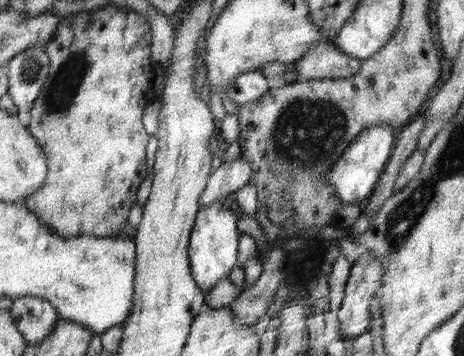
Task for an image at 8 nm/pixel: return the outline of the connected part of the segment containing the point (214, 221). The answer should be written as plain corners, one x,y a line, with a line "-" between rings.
225,199
203,207
198,212
194,231
190,238
191,271
194,272
198,286
207,291
216,286
223,278
229,277
231,268
239,262
239,226
235,212
225,208

